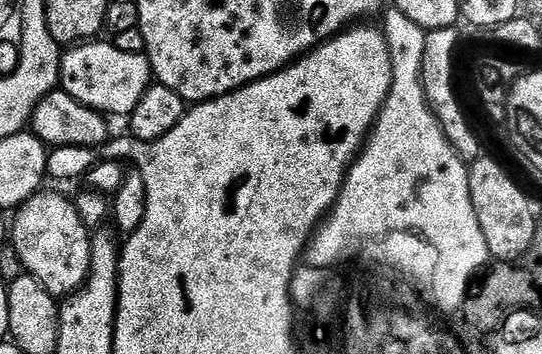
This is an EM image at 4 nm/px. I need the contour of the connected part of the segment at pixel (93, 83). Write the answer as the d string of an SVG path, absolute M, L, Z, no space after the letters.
M90 40L74 45L62 53L60 89L79 100L79 104L89 106L106 116L128 116L133 113L135 104L143 100L151 84L153 70L144 54L119 52L119 48L112 41L101 41Z

